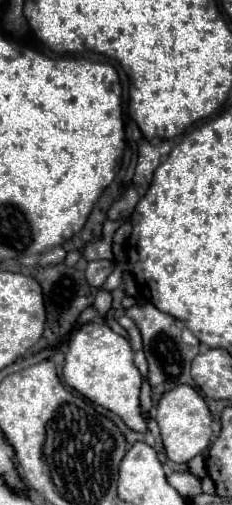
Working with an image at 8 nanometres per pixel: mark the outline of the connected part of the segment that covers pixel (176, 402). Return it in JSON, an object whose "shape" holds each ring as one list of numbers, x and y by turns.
{"shape":[[177,385,175,389,167,391,155,409,155,421,161,429,161,439,165,453,175,463,187,463,195,455,203,453,211,443,211,413,205,399,189,385]]}

